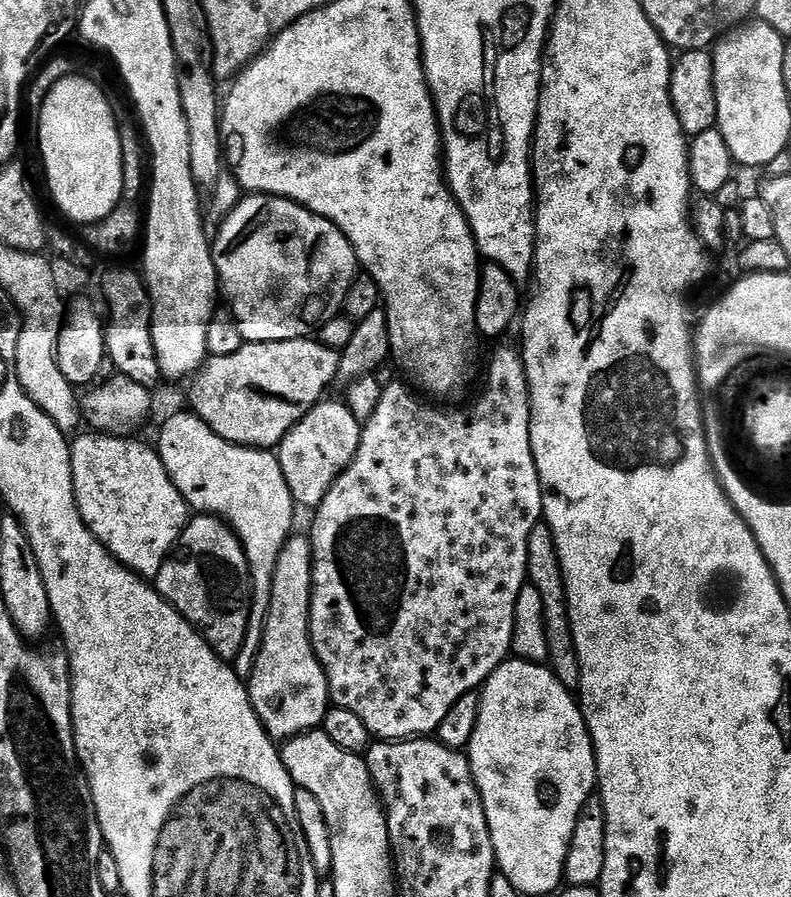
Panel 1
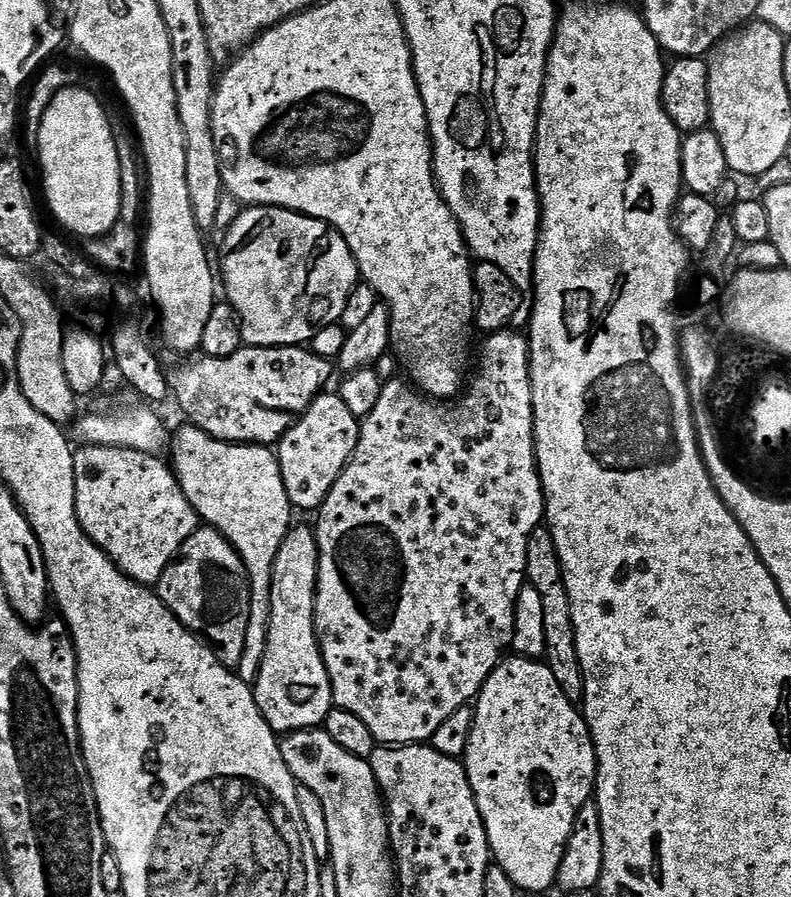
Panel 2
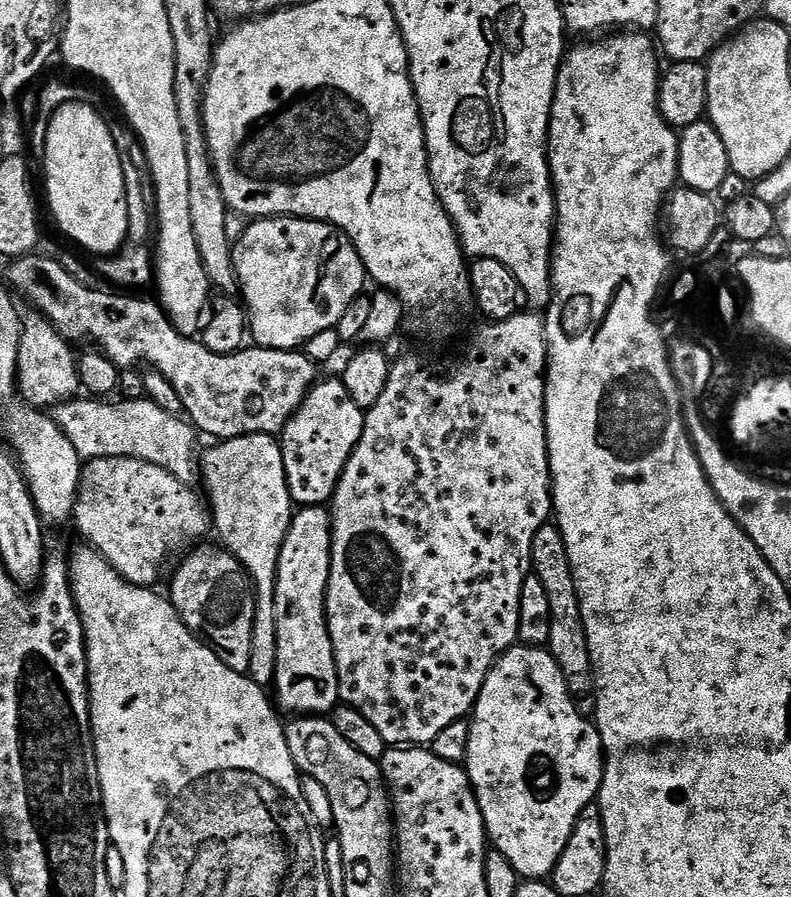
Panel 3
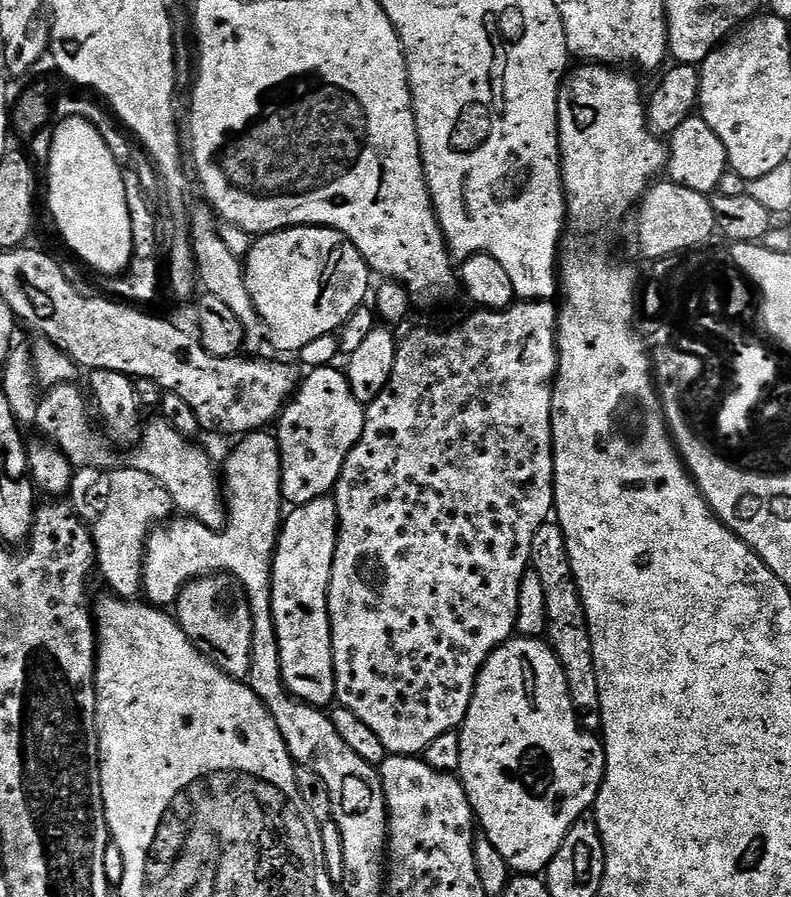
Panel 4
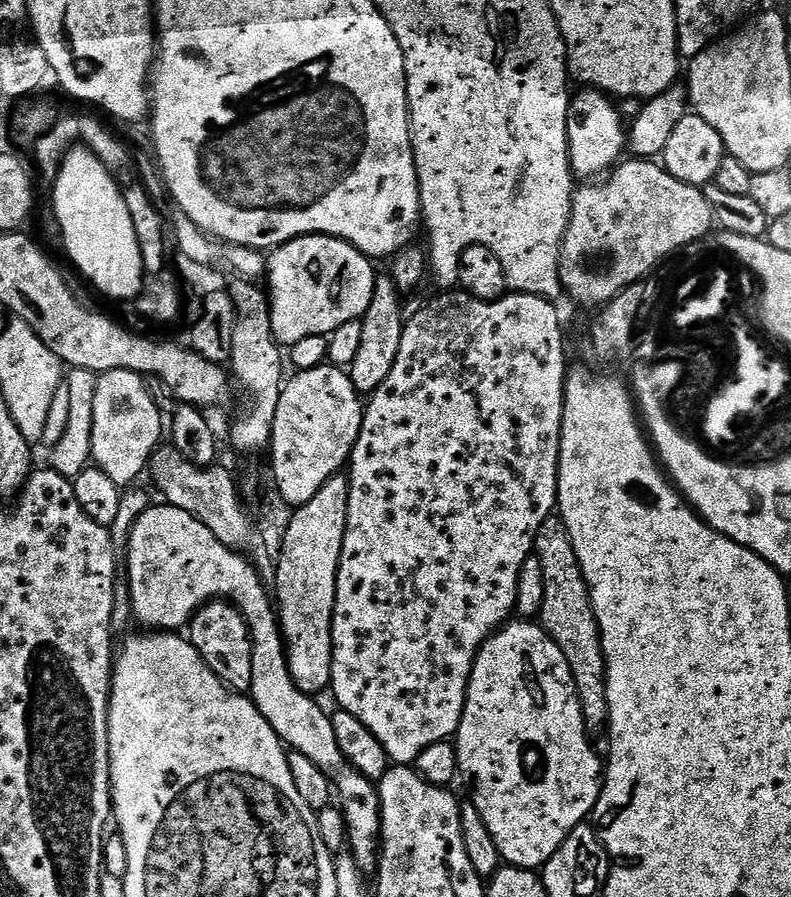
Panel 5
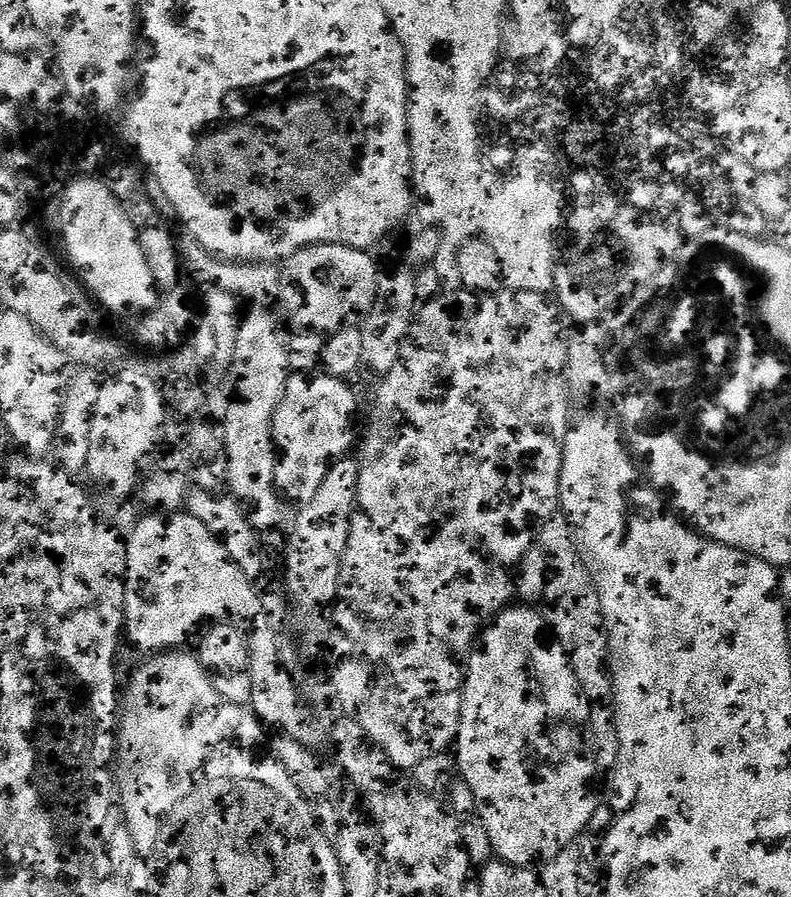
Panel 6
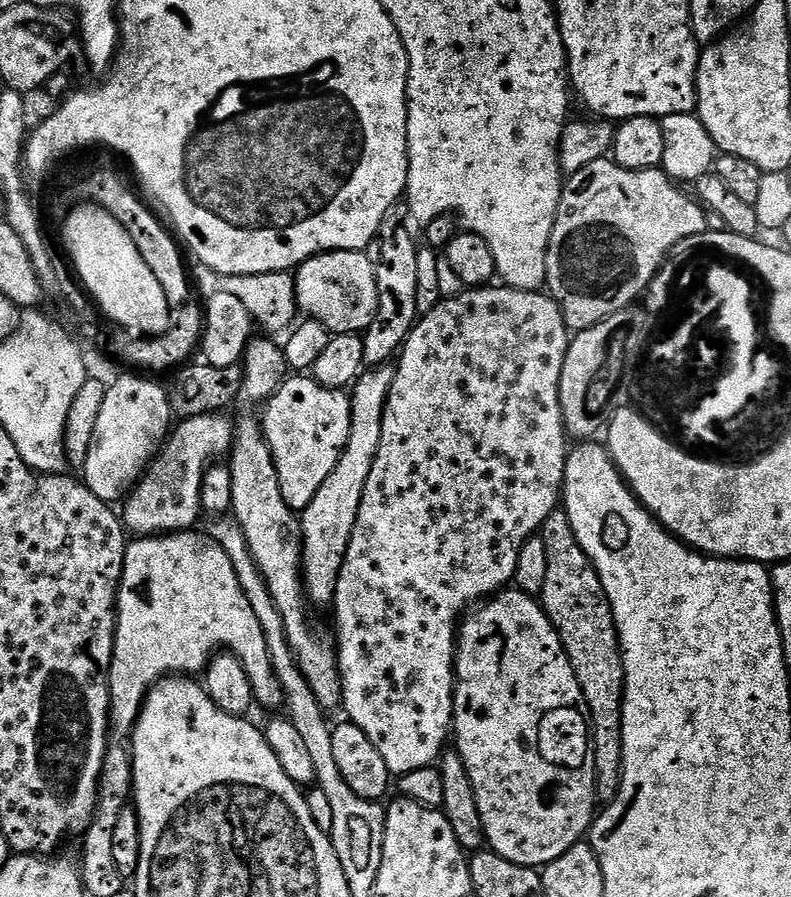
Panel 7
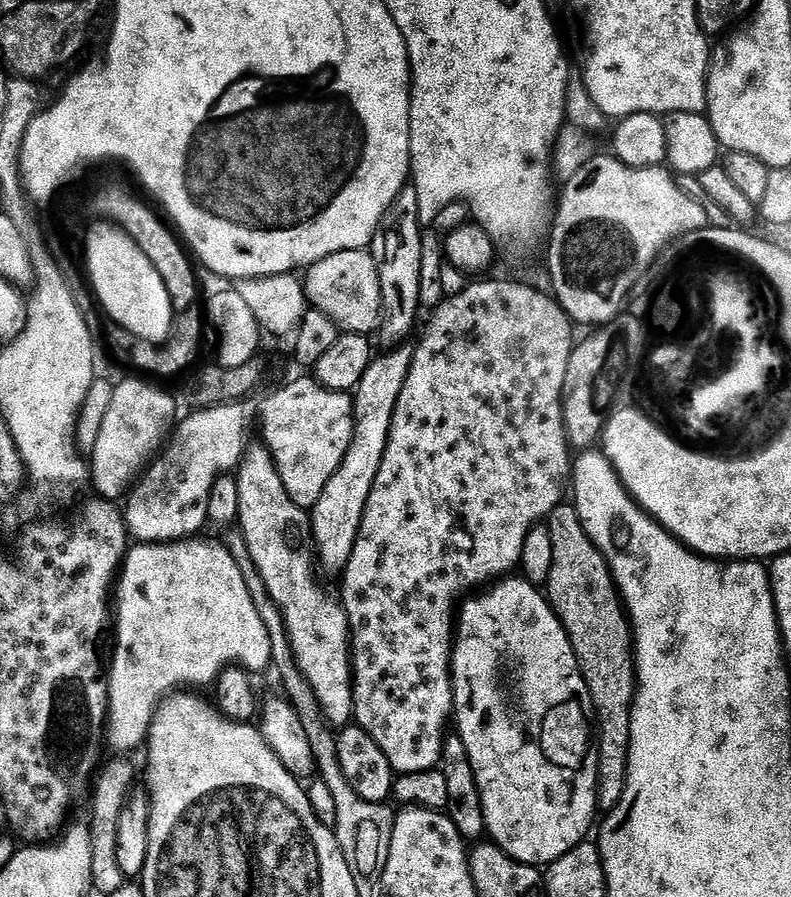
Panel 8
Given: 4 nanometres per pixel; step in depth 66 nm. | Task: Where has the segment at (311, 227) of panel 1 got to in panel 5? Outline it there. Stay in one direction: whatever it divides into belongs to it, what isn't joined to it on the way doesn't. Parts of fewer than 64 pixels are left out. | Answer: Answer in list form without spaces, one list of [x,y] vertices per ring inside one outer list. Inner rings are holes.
[[[299,236],[280,248],[271,249],[266,260],[266,288],[270,293],[272,333],[276,336],[277,344],[291,346],[302,342],[302,338],[329,337],[334,330],[338,330],[338,326],[346,326],[346,322],[364,317],[374,298],[378,275],[377,269],[372,269],[372,264],[373,261],[353,244],[336,236]]]

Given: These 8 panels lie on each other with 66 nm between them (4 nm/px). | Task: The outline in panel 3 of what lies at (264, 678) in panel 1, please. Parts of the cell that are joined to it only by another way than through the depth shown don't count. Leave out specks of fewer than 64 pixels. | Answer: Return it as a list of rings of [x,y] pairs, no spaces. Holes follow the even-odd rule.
[[[304,506],[293,515],[276,567],[276,672],[274,700],[292,714],[328,714],[341,703],[334,646],[328,633],[324,599],[328,597],[332,557],[332,518],[324,506]]]

